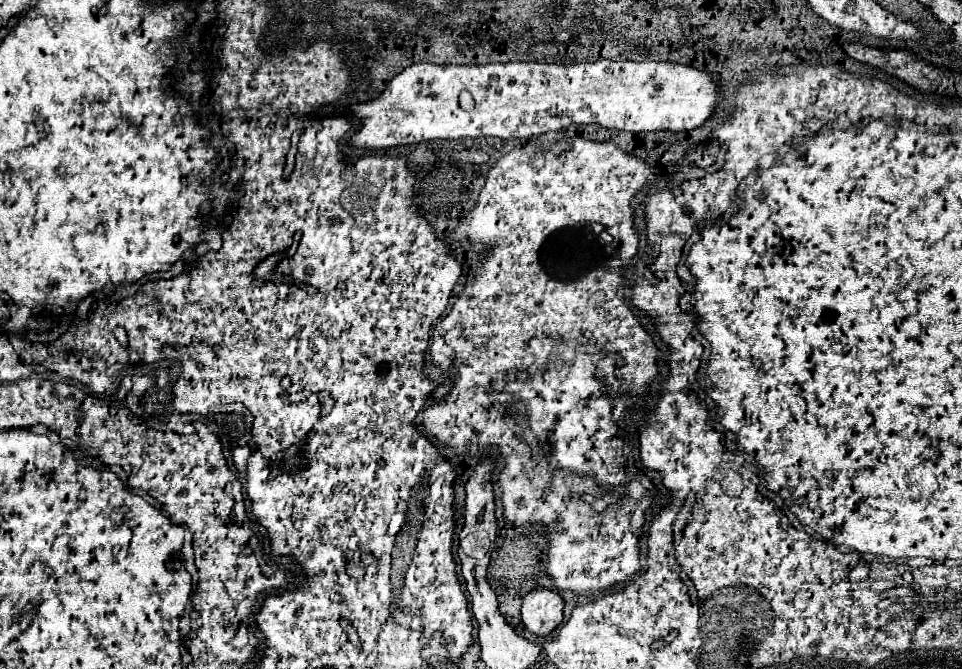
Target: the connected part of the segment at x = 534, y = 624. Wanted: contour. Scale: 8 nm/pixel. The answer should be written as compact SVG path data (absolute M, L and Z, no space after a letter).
M534 589L524 597L522 623L538 637L550 635L562 623L564 601L556 591Z

